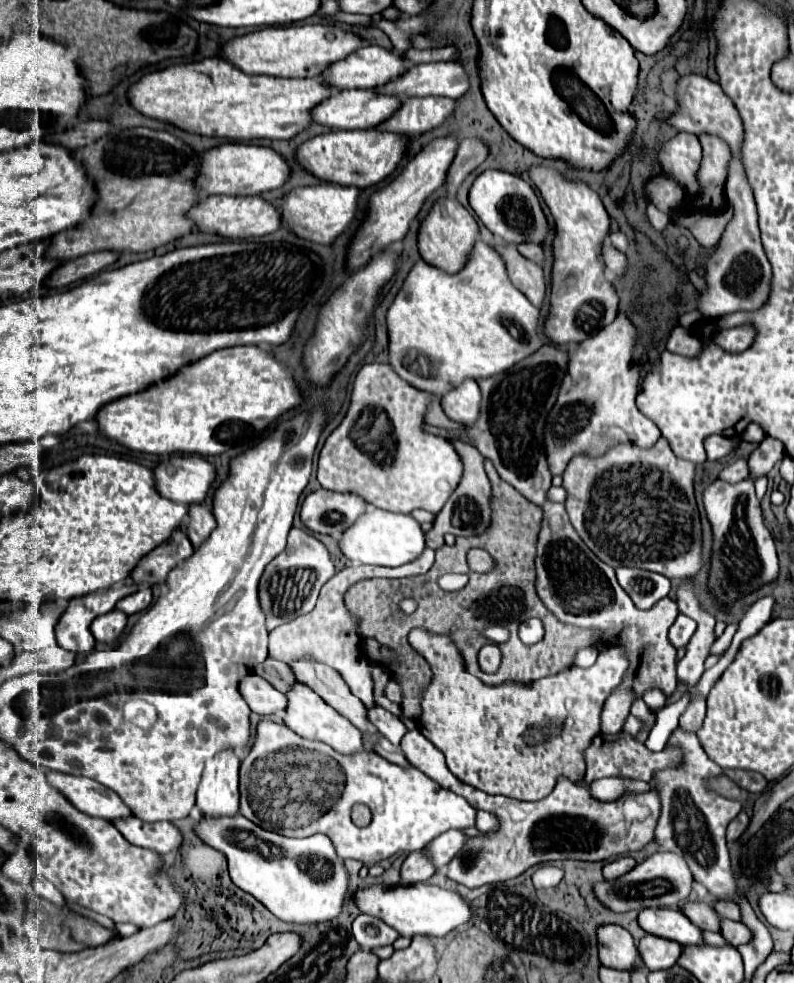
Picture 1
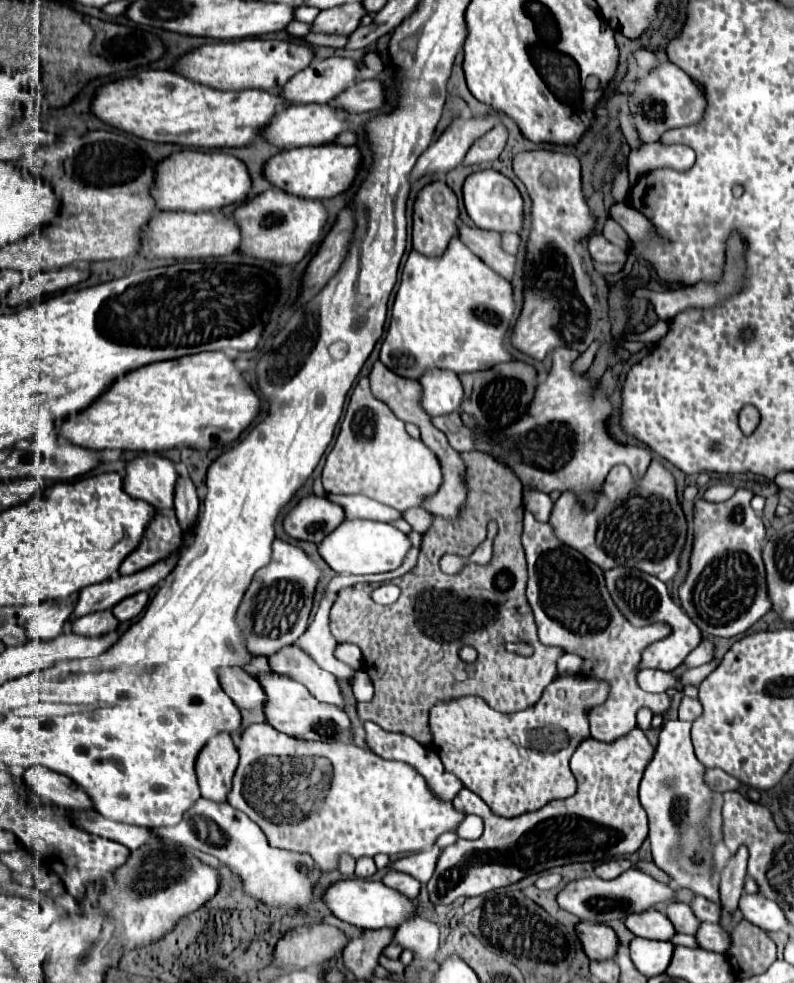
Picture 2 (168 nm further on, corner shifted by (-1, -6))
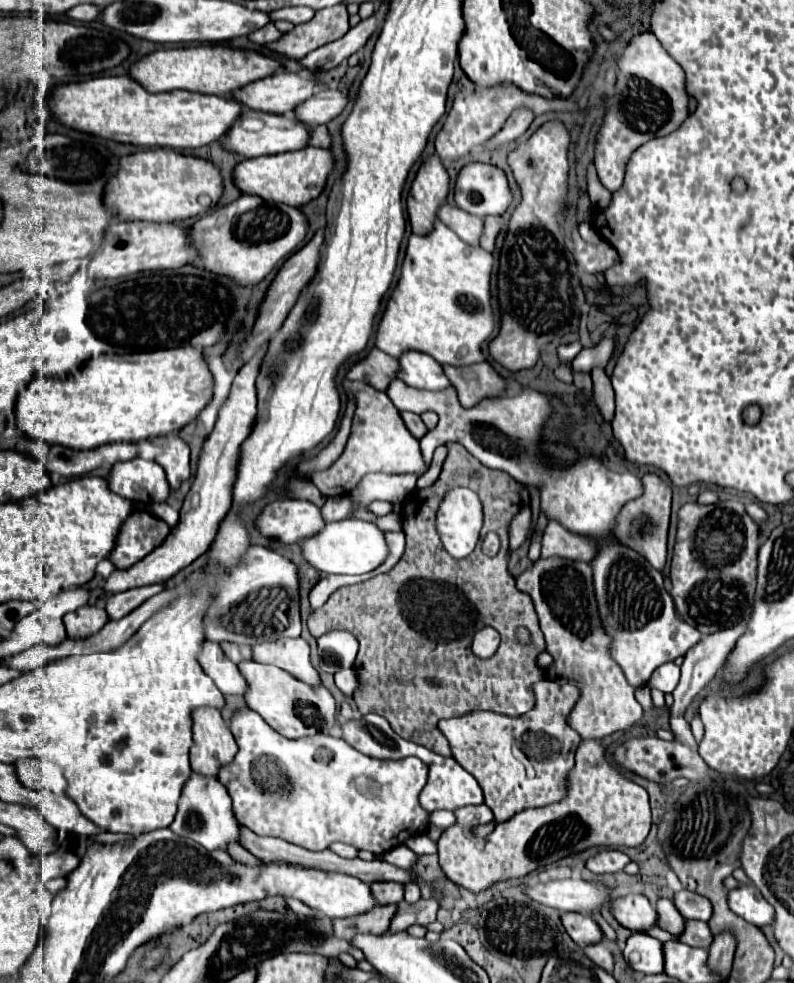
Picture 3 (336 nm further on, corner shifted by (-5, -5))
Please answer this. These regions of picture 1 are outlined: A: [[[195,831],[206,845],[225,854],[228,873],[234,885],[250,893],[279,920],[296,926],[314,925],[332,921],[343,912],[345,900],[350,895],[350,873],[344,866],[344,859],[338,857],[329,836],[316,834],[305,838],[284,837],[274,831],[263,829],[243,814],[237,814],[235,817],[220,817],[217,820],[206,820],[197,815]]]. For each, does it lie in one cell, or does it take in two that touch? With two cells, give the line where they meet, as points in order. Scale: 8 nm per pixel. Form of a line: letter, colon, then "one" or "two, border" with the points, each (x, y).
A: one

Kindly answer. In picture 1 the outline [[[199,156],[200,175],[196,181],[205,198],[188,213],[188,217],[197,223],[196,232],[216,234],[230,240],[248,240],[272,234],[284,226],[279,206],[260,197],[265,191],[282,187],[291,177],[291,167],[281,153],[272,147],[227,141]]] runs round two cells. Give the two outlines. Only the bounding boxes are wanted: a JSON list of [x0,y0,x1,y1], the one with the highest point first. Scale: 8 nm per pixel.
[[196,141,291,195],[188,195,284,240]]

